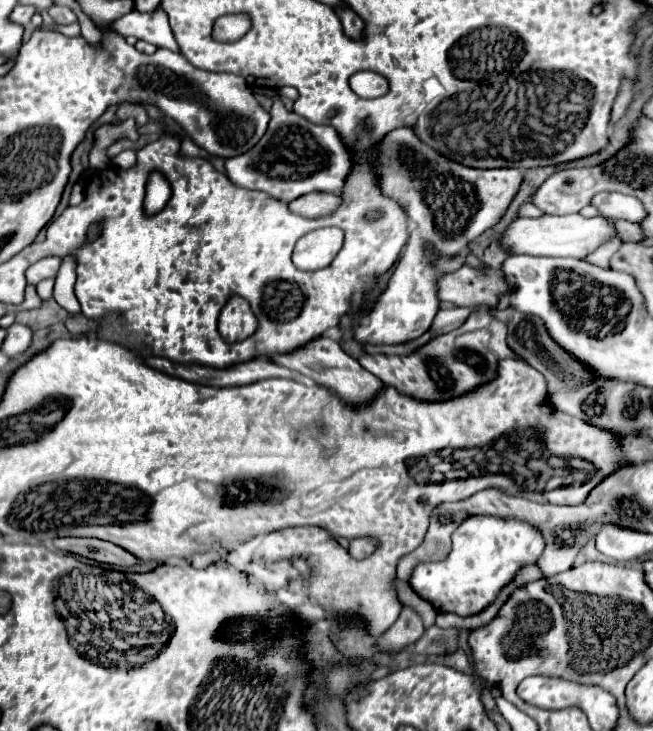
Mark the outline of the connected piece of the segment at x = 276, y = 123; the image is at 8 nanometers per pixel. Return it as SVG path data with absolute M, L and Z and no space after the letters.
M274 98L270 116L272 120L266 134L250 152L224 160L228 178L240 188L262 190L286 204L312 192L326 192L334 196L344 194L344 182L348 180L344 176L352 172L354 154L342 142L342 136L334 130L334 126L308 122L296 112L286 110L280 98Z

